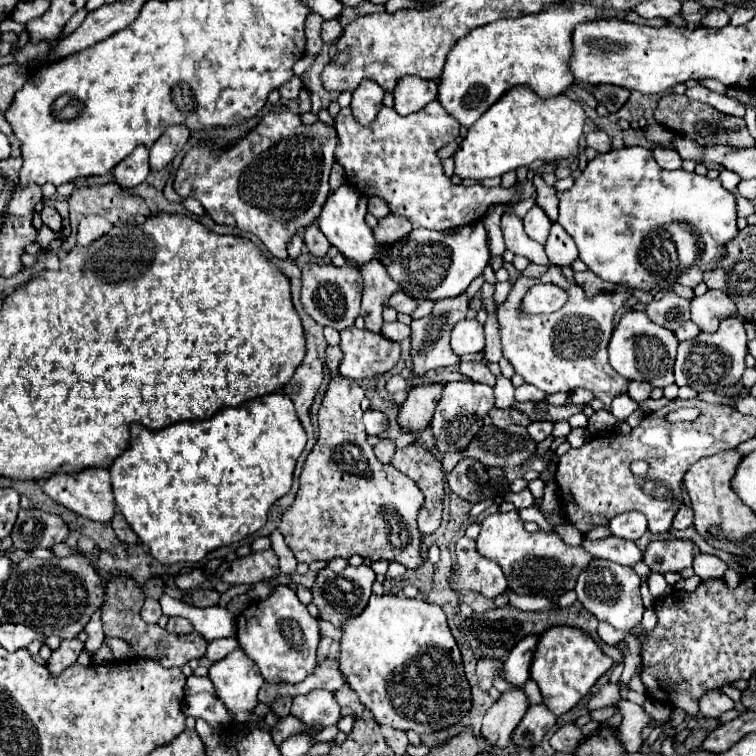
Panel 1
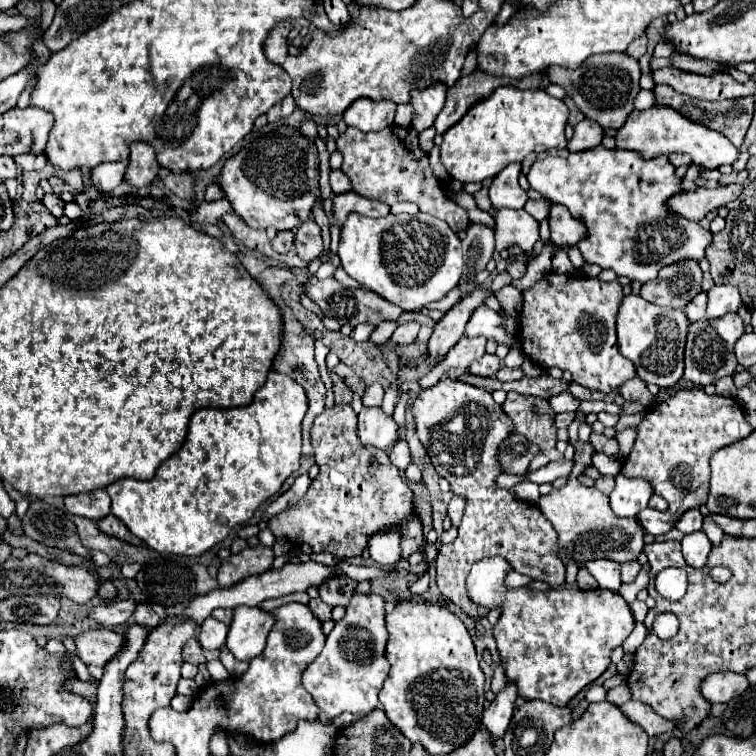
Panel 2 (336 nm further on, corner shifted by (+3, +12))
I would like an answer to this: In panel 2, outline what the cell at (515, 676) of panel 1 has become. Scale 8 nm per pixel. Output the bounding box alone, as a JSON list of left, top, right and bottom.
[483,682,517,742]

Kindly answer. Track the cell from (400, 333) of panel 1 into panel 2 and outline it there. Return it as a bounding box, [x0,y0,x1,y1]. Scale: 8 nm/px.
[391,322,419,346]

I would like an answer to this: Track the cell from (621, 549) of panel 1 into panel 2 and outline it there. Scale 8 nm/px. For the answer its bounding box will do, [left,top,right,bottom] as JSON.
[621,562,641,584]

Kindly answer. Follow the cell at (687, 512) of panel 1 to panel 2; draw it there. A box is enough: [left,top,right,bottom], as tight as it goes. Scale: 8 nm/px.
[677,508,703,534]

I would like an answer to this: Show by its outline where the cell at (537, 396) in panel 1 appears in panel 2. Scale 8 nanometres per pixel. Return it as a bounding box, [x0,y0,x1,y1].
[495,366,523,382]

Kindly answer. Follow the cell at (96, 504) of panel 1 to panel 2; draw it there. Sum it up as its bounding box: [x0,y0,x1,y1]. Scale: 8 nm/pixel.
[65,490,111,520]

